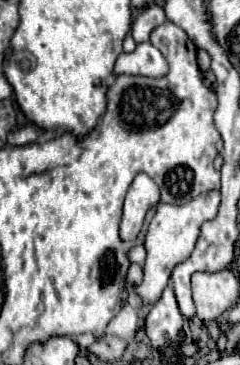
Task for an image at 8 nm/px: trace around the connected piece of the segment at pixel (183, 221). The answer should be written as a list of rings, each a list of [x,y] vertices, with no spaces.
[[[209,191],[209,193],[203,193],[195,199],[191,199],[185,205],[159,203],[157,213],[151,219],[149,229],[147,229],[147,237],[145,237],[147,259],[145,259],[145,269],[143,269],[143,283],[137,287],[137,293],[141,295],[143,303],[157,303],[157,299],[161,297],[161,293],[171,277],[173,267],[191,255],[203,221],[209,221],[217,215],[219,201],[221,201],[221,193]]]

